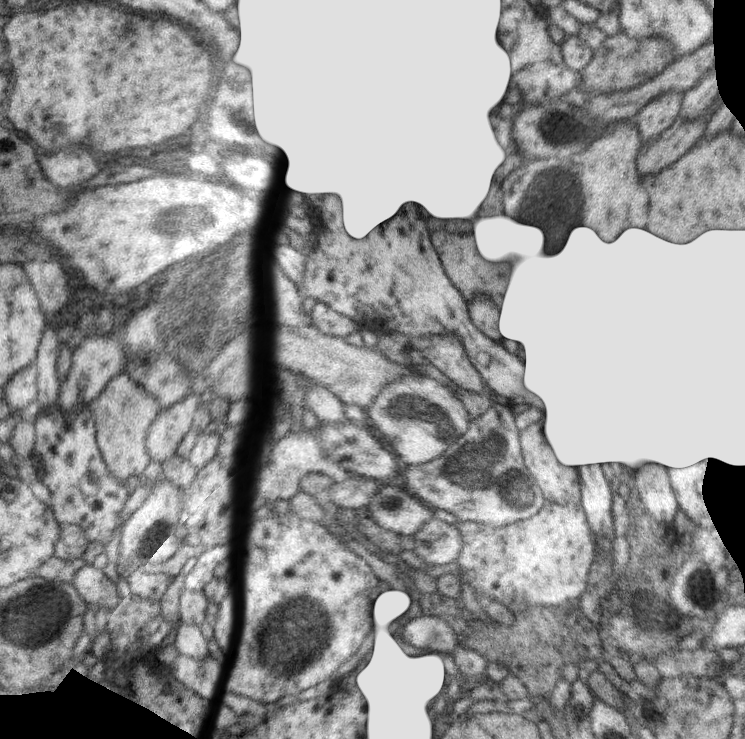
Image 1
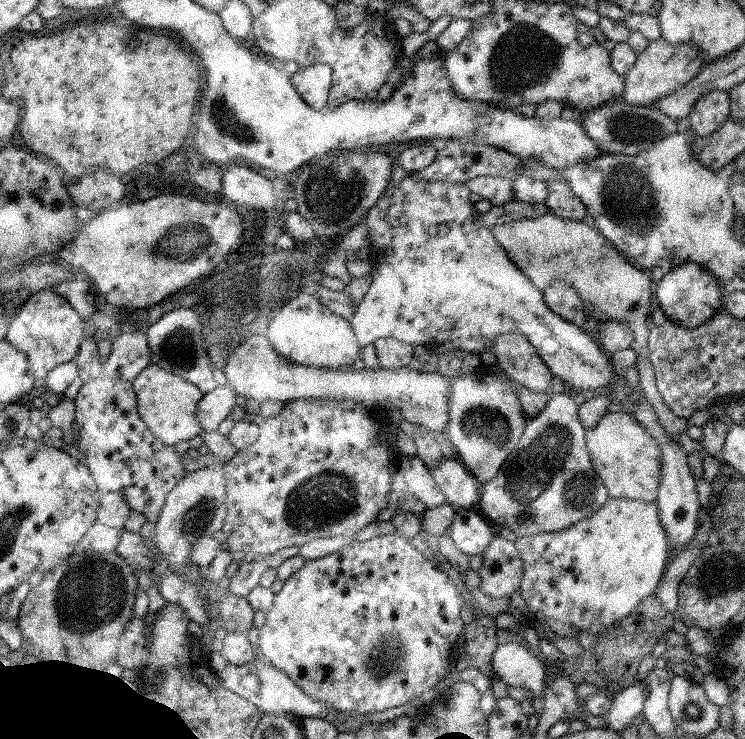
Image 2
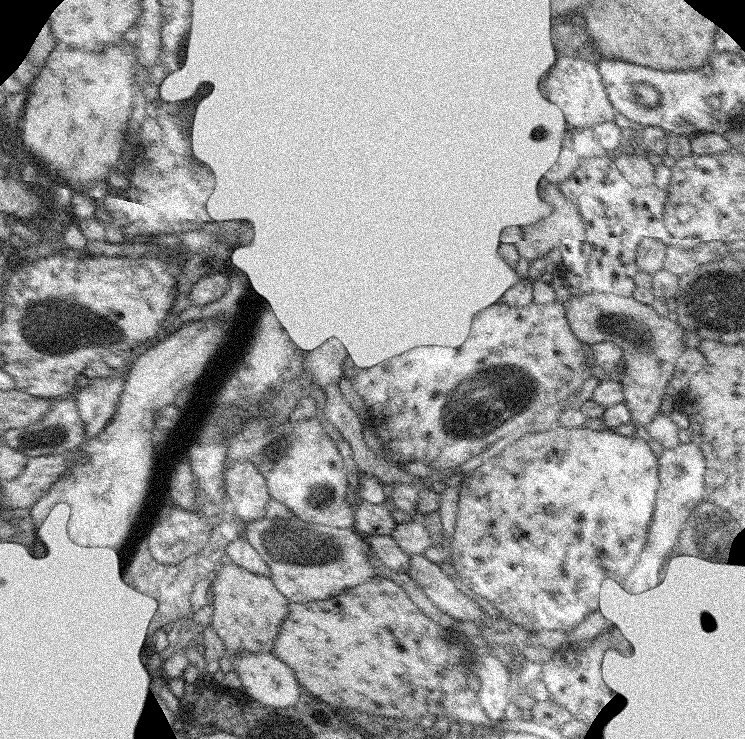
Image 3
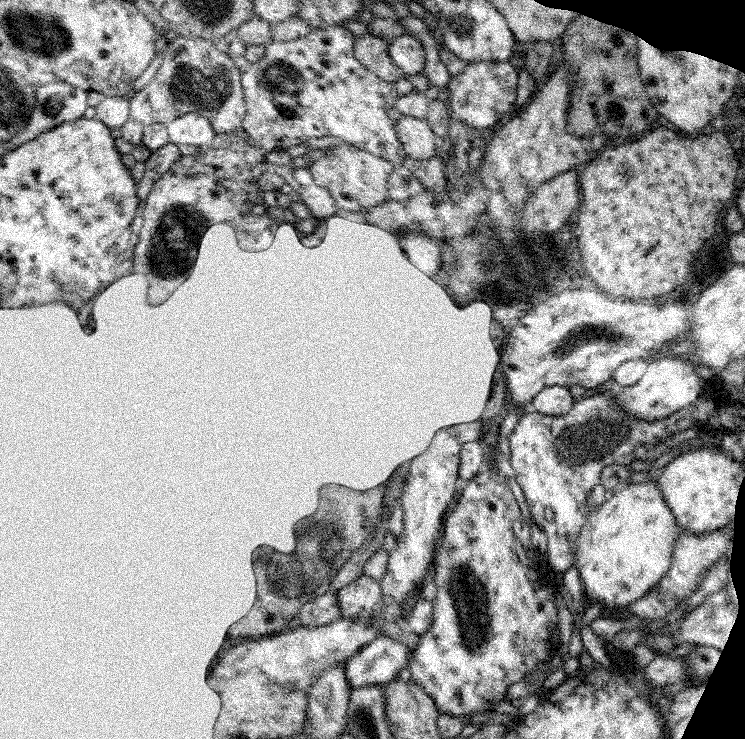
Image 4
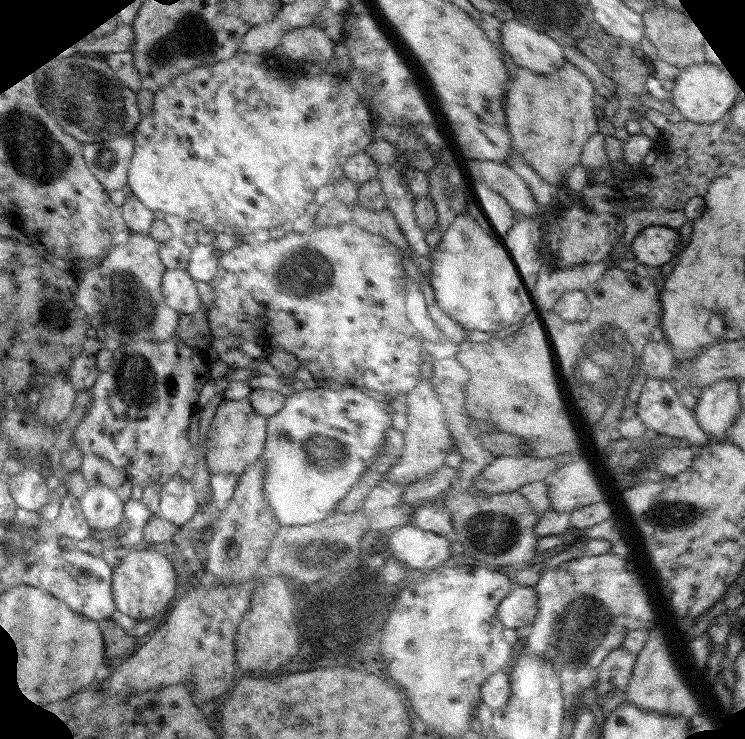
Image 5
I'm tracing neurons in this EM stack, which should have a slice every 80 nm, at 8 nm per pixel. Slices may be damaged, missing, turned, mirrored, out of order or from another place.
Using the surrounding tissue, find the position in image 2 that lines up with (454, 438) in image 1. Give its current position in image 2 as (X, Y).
(511, 445)

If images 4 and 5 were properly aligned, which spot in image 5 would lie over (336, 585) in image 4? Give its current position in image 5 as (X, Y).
(633, 390)

